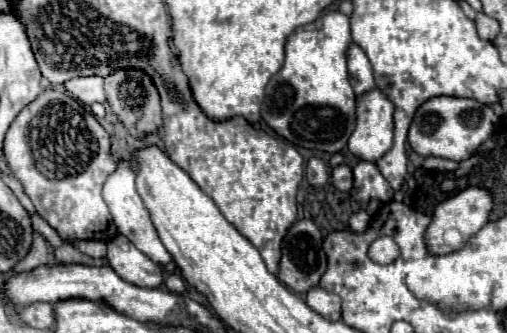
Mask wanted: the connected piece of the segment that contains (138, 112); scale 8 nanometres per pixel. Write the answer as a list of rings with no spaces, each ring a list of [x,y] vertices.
[[[116,71],[114,75],[106,77],[104,81],[106,97],[112,107],[112,111],[118,115],[118,121],[128,129],[128,133],[136,139],[144,139],[146,135],[156,133],[162,127],[162,111],[160,111],[160,95],[150,83],[148,75],[142,75],[140,71]]]

